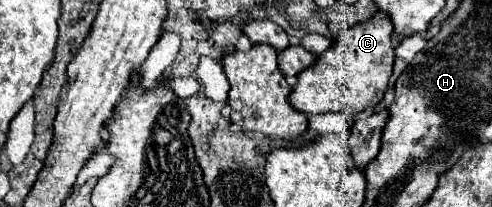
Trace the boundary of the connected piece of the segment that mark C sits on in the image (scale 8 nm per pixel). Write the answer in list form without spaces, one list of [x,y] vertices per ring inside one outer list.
[[[372,17],[341,31],[328,51],[318,55],[316,63],[298,77],[298,85],[290,93],[290,103],[302,113],[328,113],[344,111],[356,115],[368,107],[376,107],[394,67],[392,21],[388,17]]]

